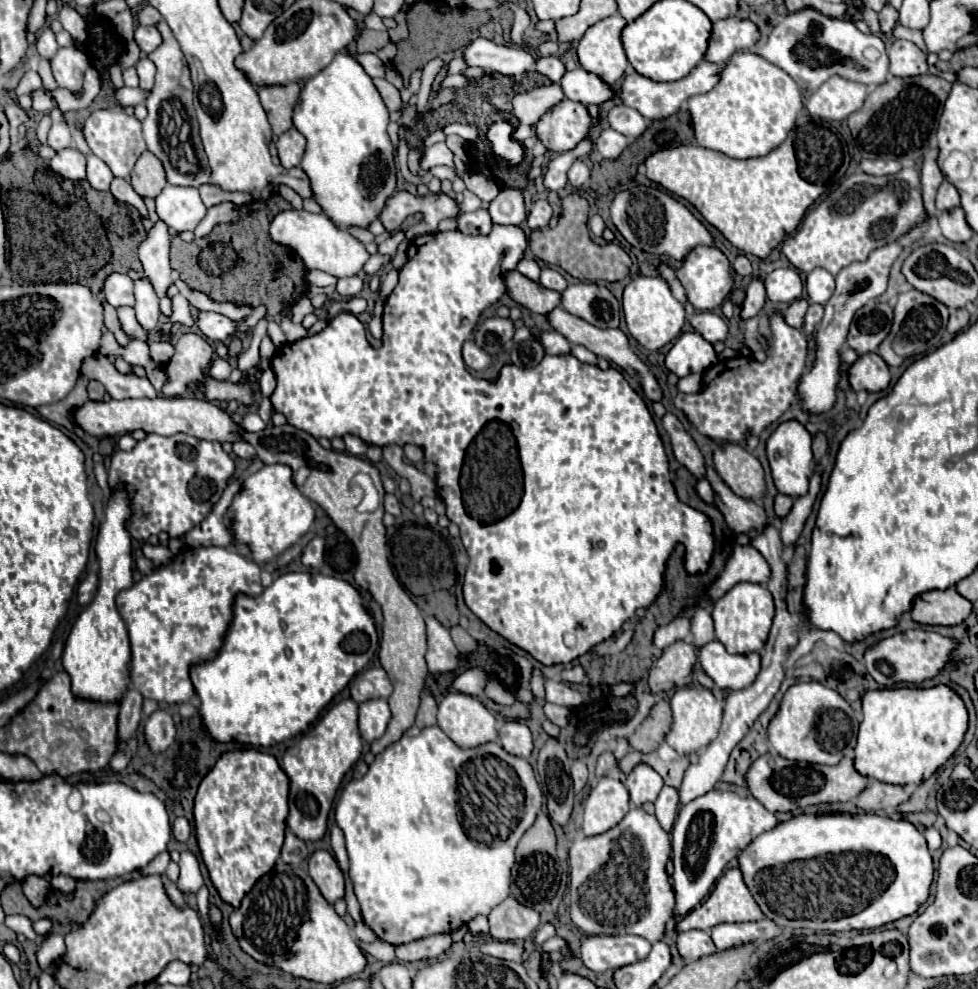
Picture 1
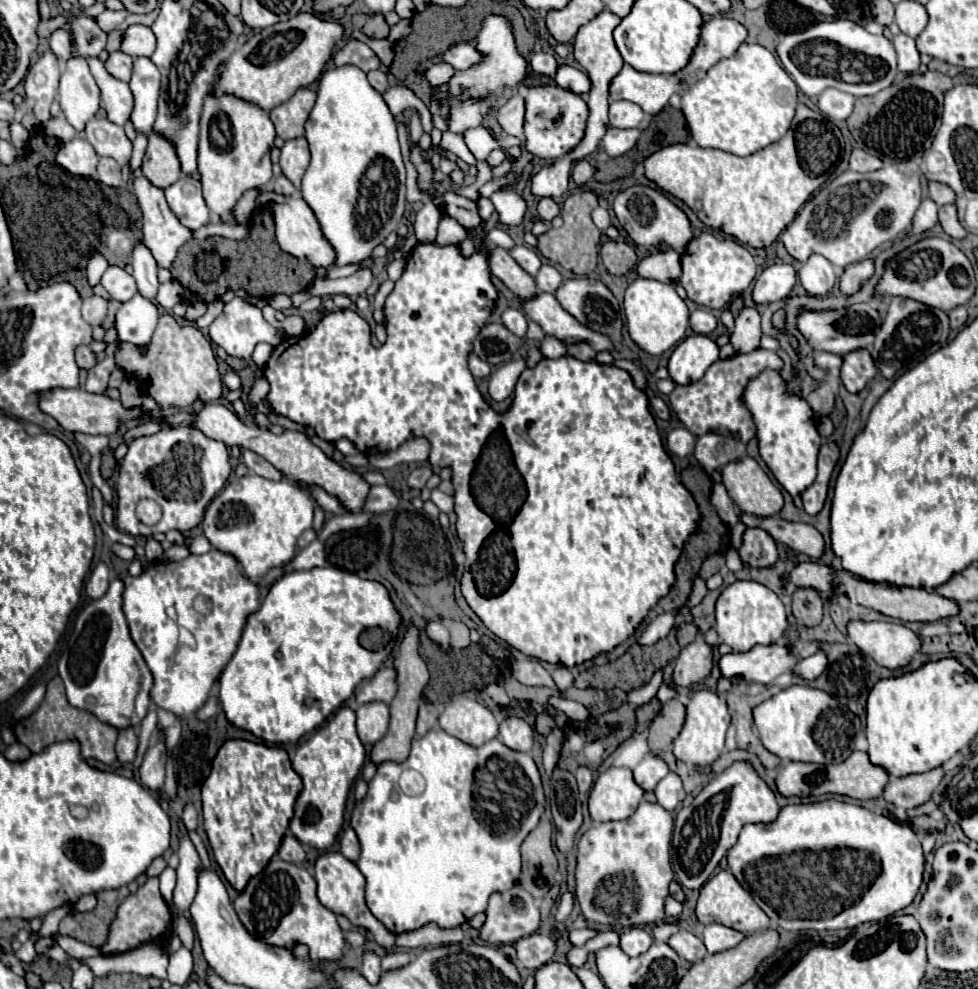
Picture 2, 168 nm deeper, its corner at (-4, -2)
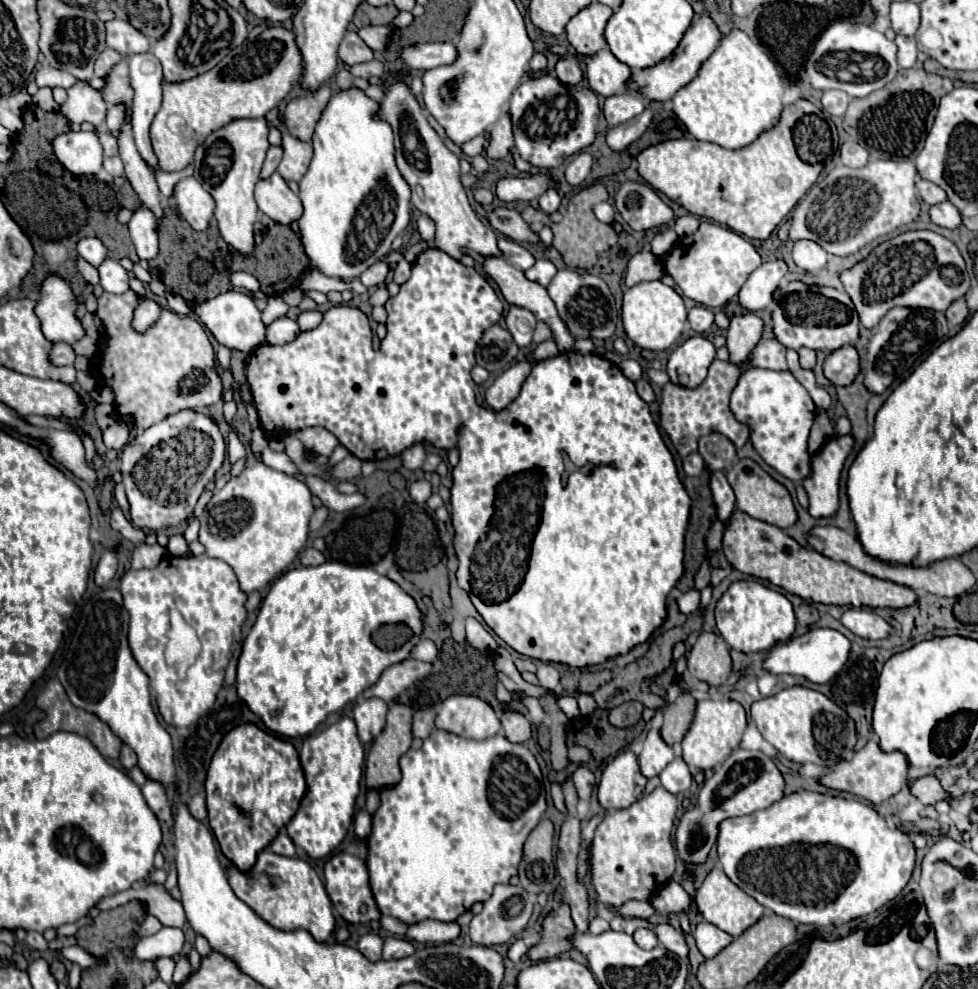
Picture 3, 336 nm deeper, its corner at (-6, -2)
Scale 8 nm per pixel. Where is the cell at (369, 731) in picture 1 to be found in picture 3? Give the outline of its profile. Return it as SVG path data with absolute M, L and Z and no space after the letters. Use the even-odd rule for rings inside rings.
M363 699L353 707L353 719L357 723L357 733L363 743L373 741L385 727L387 703L381 699Z

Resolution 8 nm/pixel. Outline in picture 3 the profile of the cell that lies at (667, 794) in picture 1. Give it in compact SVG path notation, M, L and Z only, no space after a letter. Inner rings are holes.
M675 757L661 773L659 773L659 779L661 779L661 785L671 791L671 793L683 793L689 789L691 785L691 773L689 773L689 767L687 763L683 761L683 757Z

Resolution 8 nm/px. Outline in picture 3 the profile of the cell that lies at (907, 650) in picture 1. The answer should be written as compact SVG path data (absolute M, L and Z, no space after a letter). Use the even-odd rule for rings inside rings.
M847 609L841 615L841 623L855 635L865 639L883 639L893 631L893 627L885 619L869 609Z

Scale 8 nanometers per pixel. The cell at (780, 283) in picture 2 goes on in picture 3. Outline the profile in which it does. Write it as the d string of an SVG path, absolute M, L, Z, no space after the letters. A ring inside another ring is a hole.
M783 259L767 261L759 269L751 273L747 283L739 291L739 305L745 311L765 309L773 299L773 287L781 287L787 273L787 265Z

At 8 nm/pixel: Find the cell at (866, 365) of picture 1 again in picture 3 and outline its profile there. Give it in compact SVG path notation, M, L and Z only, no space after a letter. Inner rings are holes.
M851 345L831 351L823 363L825 377L835 385L849 385L859 373L859 355Z

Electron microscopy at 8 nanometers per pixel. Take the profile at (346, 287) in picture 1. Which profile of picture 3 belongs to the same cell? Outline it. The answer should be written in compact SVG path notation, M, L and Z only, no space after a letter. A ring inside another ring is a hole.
M377 261L377 263L375 263L373 267L369 267L359 279L361 279L361 283L363 283L367 289L371 289L371 287L377 287L377 285L385 283L385 279L387 279L387 275L389 275L389 269L391 269L389 263Z

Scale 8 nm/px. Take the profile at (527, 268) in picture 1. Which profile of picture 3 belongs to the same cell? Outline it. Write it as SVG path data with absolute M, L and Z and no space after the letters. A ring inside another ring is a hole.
M497 233L497 245L499 245L499 249L501 249L505 261L511 263L513 267L521 269L521 271L529 269L529 267L535 263L533 255L531 255L525 247L521 247L519 243L515 243L513 239L509 239L509 237L501 235L501 233Z

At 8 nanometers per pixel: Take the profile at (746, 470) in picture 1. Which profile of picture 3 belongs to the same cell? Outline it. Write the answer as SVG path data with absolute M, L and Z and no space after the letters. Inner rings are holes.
M739 459L733 463L733 467L727 471L727 481L735 491L735 505L739 511L767 521L779 529L787 529L797 521L797 511L793 507L793 499L785 485L775 481L765 469L761 469L753 459Z

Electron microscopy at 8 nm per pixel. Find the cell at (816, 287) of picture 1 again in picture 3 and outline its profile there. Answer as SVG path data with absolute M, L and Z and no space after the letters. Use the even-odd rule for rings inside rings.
M799 239L793 243L793 261L805 271L819 271L827 263L827 251L809 239Z

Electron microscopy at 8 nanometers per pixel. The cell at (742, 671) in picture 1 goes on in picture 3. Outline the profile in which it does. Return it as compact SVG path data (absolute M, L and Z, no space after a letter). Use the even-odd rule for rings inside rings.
M811 629L801 637L793 637L771 649L771 655L763 661L763 667L773 675L803 675L813 683L827 683L833 679L849 659L851 641L835 629Z

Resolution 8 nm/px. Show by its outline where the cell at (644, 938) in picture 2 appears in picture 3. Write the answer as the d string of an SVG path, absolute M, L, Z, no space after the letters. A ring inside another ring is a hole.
M637 929L635 933L633 933L633 939L635 939L635 943L641 947L641 949L653 949L659 941L657 941L657 937L655 937L655 933L651 931L651 929Z

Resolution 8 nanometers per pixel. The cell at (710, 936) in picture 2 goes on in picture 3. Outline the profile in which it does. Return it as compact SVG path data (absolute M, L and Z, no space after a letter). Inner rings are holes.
M699 923L693 937L697 941L697 949L707 959L715 957L721 949L725 949L733 941L733 937L729 933L721 931L719 927L715 927L711 923Z

